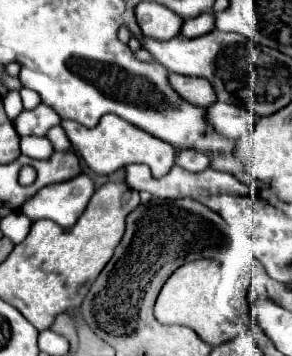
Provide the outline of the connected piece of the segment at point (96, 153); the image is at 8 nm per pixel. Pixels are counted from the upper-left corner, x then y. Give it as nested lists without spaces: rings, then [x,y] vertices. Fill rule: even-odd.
[[[114,114],[102,116],[98,126],[94,126],[94,128],[84,128],[74,120],[62,120],[60,126],[64,128],[64,132],[66,132],[72,148],[78,152],[78,156],[96,174],[106,176],[128,164],[148,164],[152,168],[154,176],[162,176],[174,164],[174,146],[170,146],[168,142],[162,142],[160,138],[146,134],[144,130],[138,130],[136,126],[130,126],[128,122],[122,122],[122,118],[118,118]]]

